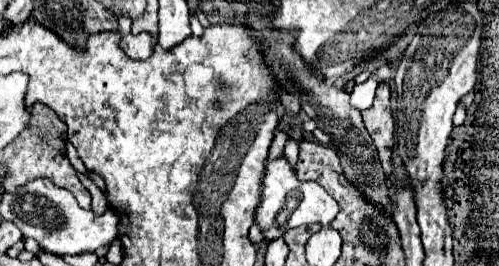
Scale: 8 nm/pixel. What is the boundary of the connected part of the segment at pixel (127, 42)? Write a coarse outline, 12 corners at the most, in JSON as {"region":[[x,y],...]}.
{"region":[[124,34],[120,48],[132,60],[152,54],[152,38]]}

